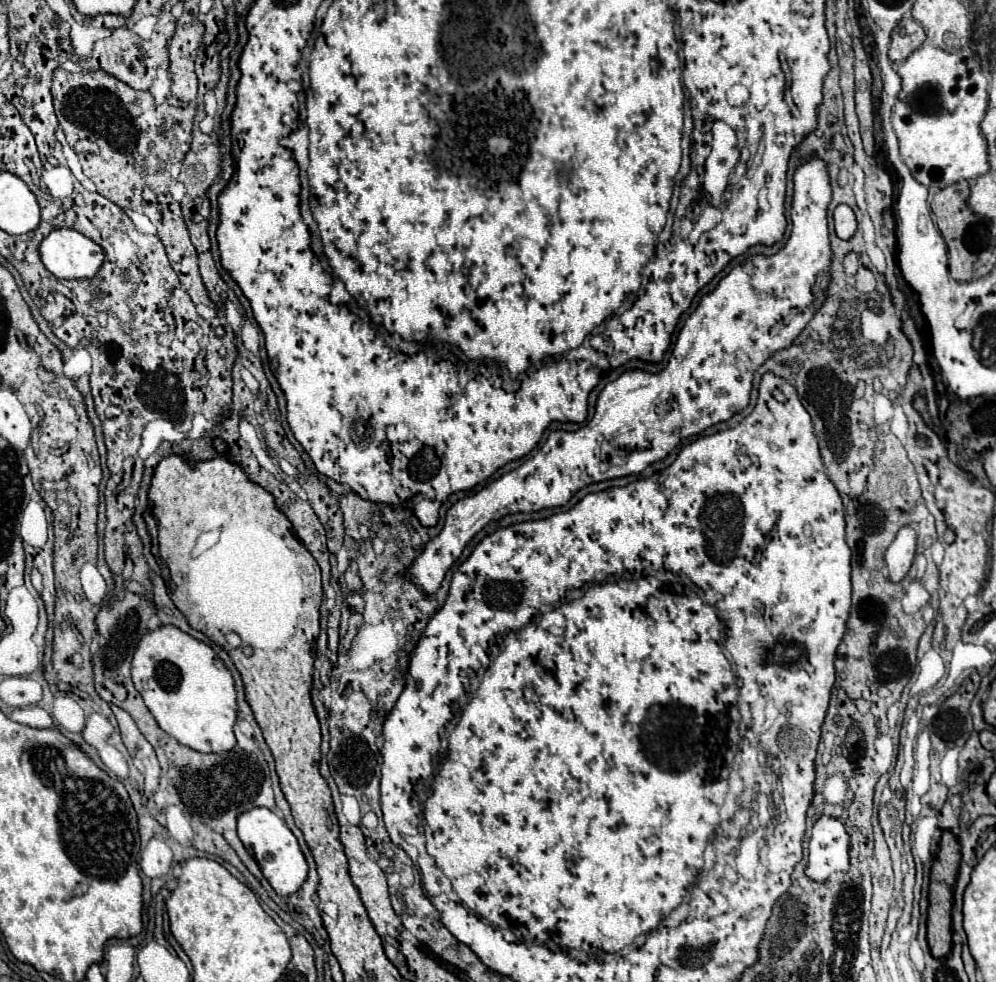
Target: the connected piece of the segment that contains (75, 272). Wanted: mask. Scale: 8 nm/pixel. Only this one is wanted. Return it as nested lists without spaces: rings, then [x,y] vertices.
[[[62,227],[42,241],[40,257],[58,279],[92,279],[104,263],[104,249],[82,233]]]

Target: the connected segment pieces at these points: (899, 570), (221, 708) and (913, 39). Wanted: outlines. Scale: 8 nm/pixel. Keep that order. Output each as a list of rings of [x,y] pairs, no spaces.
[[[906,525],[896,533],[896,539],[886,549],[886,565],[890,569],[890,581],[902,581],[916,555],[916,531]]]
[[[172,625],[150,631],[134,653],[132,681],[158,725],[180,745],[200,753],[222,753],[234,747],[234,677],[210,645]]]
[[[902,21],[894,29],[892,35],[892,45],[890,45],[890,59],[892,61],[902,61],[906,59],[912,51],[916,51],[924,43],[926,35],[922,27],[914,21]]]

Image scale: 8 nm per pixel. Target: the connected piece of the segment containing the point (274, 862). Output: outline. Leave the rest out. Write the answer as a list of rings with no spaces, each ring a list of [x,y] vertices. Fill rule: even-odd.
[[[266,807],[246,811],[238,817],[238,837],[242,839],[244,847],[254,853],[254,859],[258,861],[264,877],[278,895],[292,895],[294,891],[298,891],[298,887],[302,887],[308,875],[308,863],[300,851],[298,839],[288,829],[282,817]]]

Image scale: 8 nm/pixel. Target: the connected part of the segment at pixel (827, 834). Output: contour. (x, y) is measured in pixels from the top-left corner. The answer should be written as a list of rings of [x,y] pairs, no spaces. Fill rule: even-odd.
[[[822,815],[812,827],[808,843],[808,865],[804,873],[818,881],[826,883],[832,873],[850,869],[850,835],[844,829],[844,823],[838,817]]]

